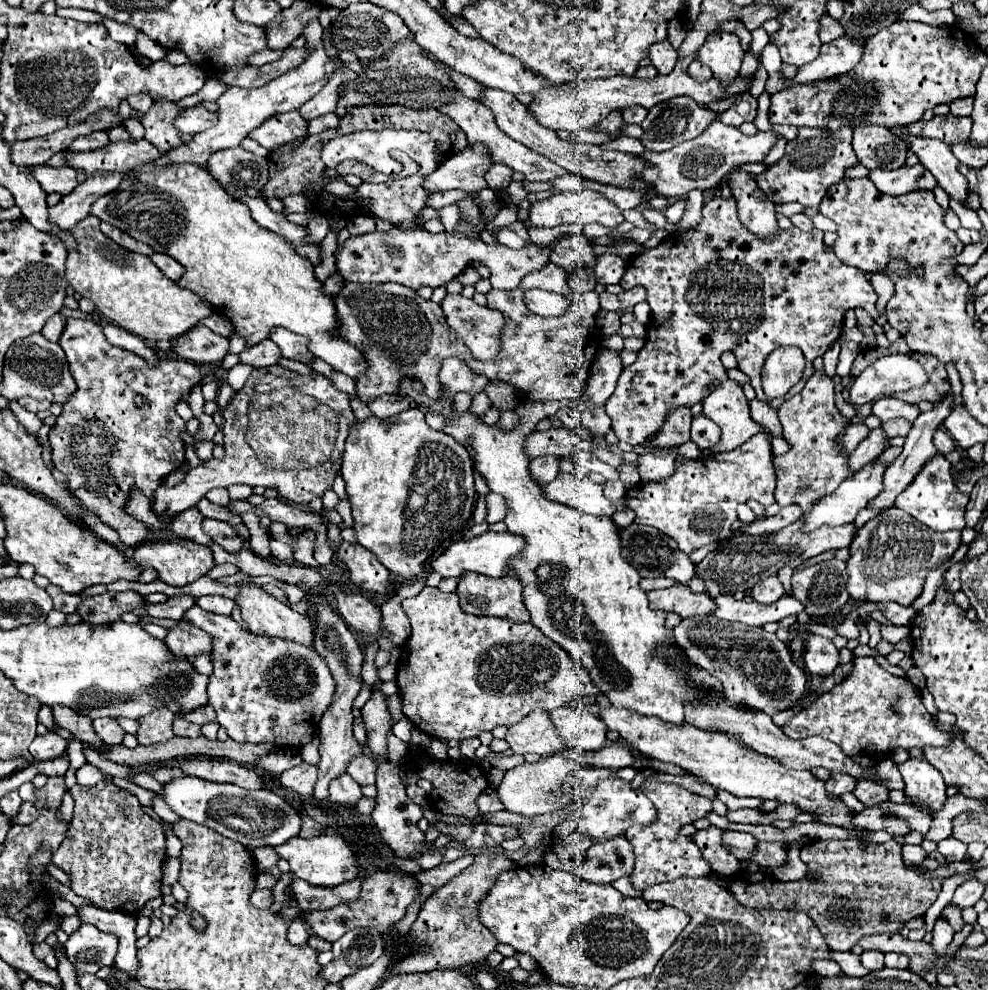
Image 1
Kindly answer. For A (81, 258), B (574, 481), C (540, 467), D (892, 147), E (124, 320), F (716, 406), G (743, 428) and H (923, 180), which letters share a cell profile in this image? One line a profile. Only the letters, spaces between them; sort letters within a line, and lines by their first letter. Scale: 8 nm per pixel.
A E
B
C
D
F G
H

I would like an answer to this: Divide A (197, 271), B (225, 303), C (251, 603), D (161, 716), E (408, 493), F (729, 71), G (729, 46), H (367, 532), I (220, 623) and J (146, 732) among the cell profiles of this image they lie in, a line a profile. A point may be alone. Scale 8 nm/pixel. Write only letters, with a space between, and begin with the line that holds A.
A B
C
D J
E H
F G
I

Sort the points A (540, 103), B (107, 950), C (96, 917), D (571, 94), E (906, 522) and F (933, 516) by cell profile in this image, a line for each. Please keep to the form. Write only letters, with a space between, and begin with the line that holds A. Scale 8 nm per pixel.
A D
B
C
E
F

